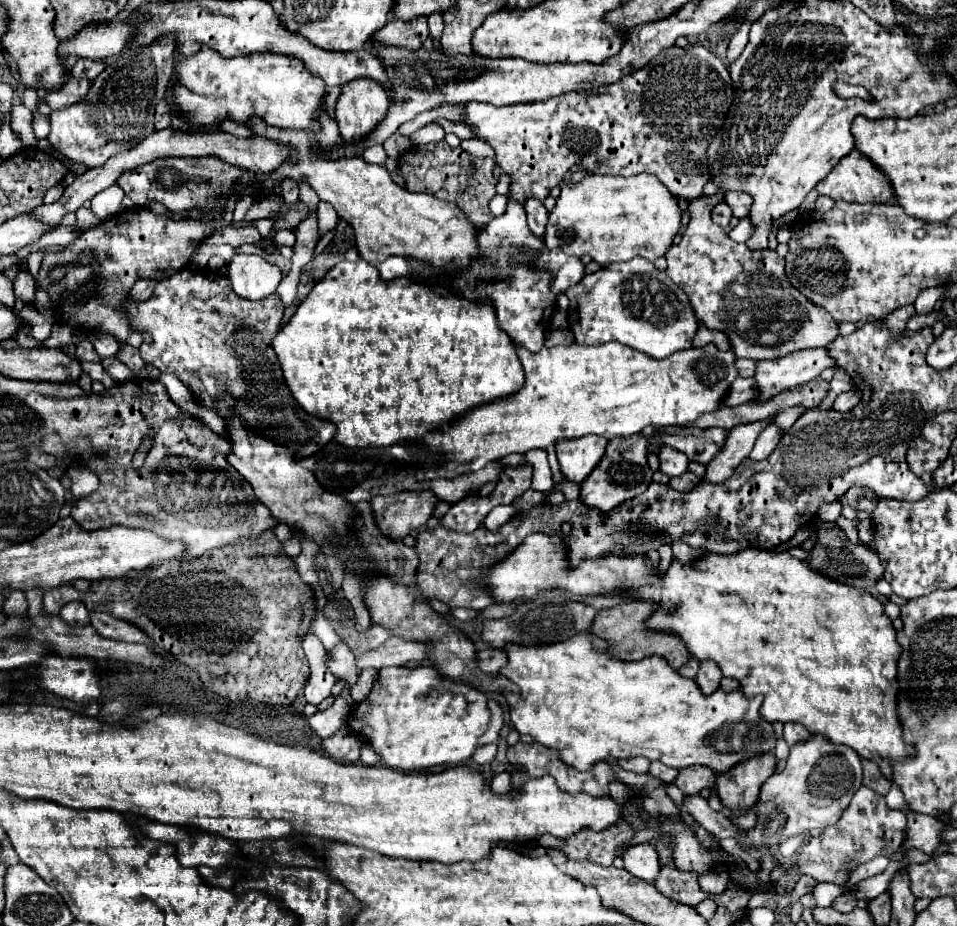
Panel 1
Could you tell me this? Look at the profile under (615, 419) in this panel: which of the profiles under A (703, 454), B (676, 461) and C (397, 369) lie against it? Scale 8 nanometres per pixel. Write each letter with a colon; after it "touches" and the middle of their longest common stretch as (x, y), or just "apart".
A: touches (665, 425)
B: apart
C: touches (485, 404)

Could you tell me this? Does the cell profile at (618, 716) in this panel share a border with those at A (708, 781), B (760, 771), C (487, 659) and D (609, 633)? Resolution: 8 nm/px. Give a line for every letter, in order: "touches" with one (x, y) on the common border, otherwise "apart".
A: touches (701, 765)
B: touches (744, 759)
C: touches (505, 660)
D: touches (631, 660)

